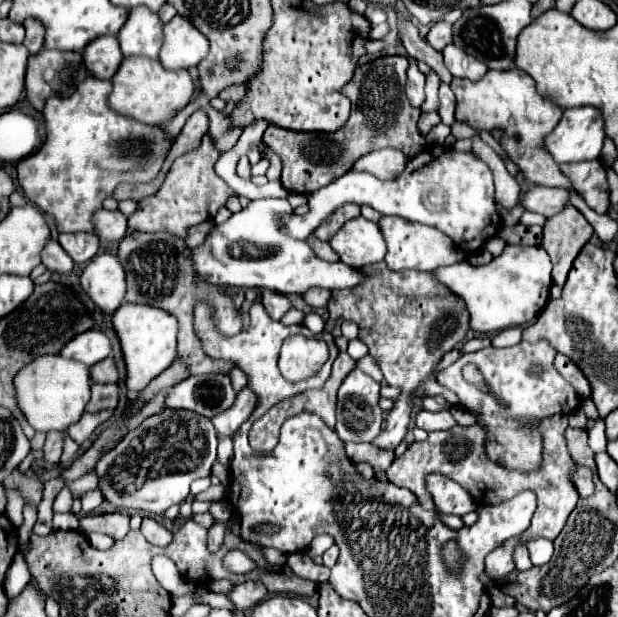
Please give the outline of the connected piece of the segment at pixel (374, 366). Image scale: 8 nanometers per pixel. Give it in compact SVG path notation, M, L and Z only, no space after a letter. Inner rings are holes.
M366 355L366 357L362 357L362 359L358 359L358 367L366 373L366 375L370 375L374 381L382 381L382 371L378 369L378 363L376 363L376 359L372 359L370 355Z

